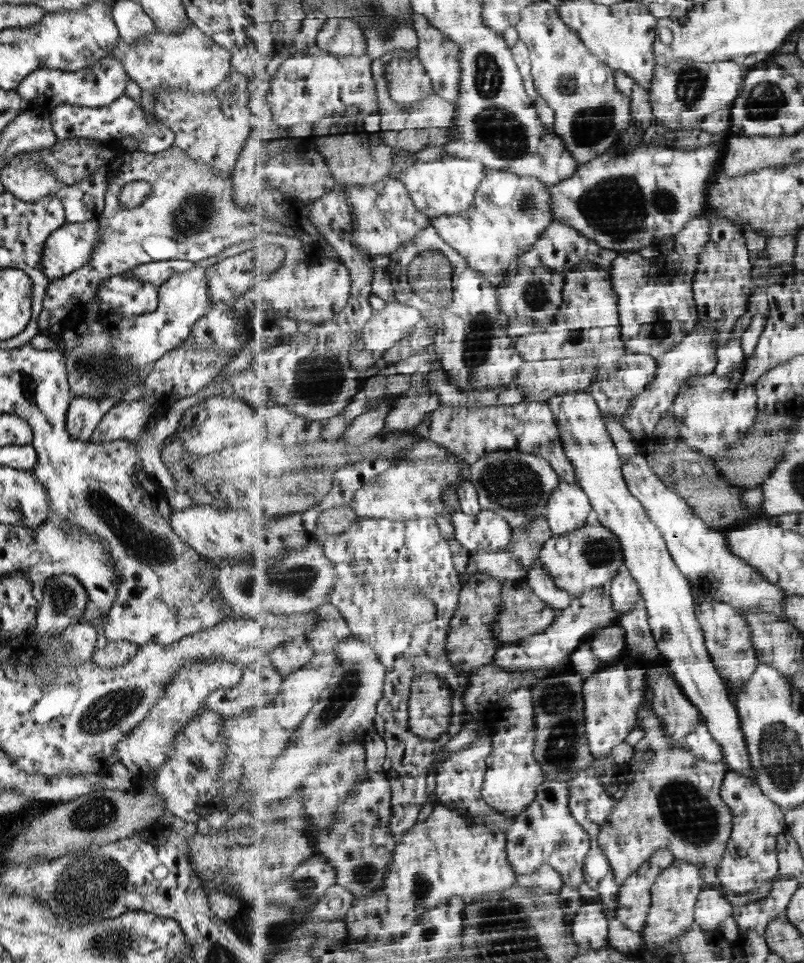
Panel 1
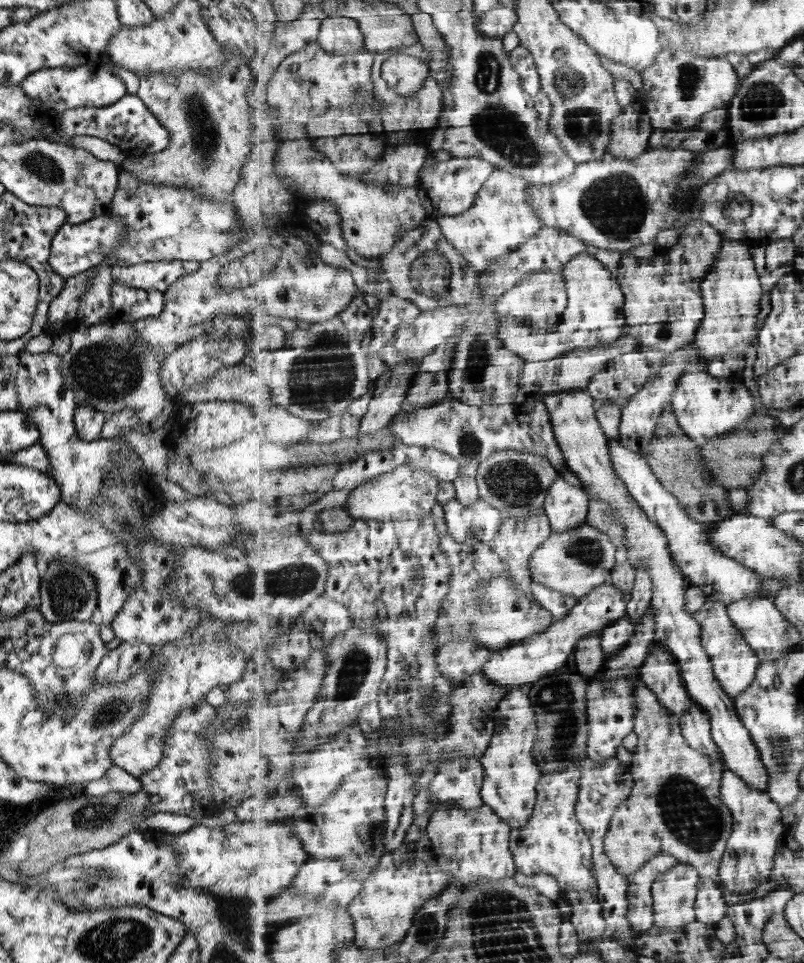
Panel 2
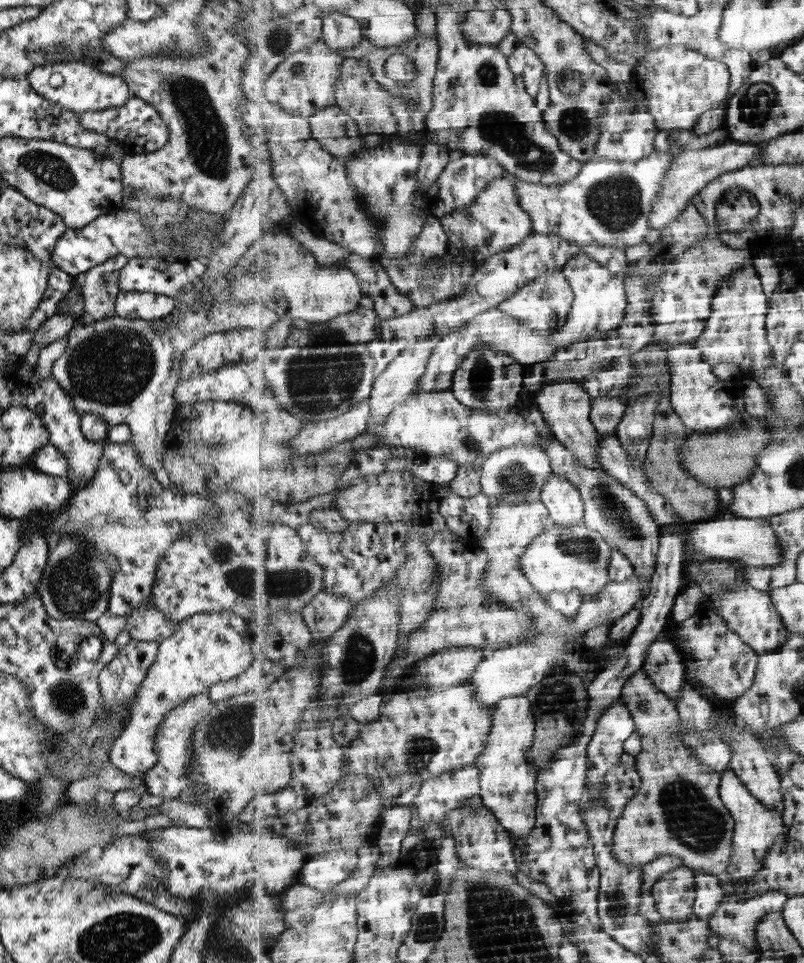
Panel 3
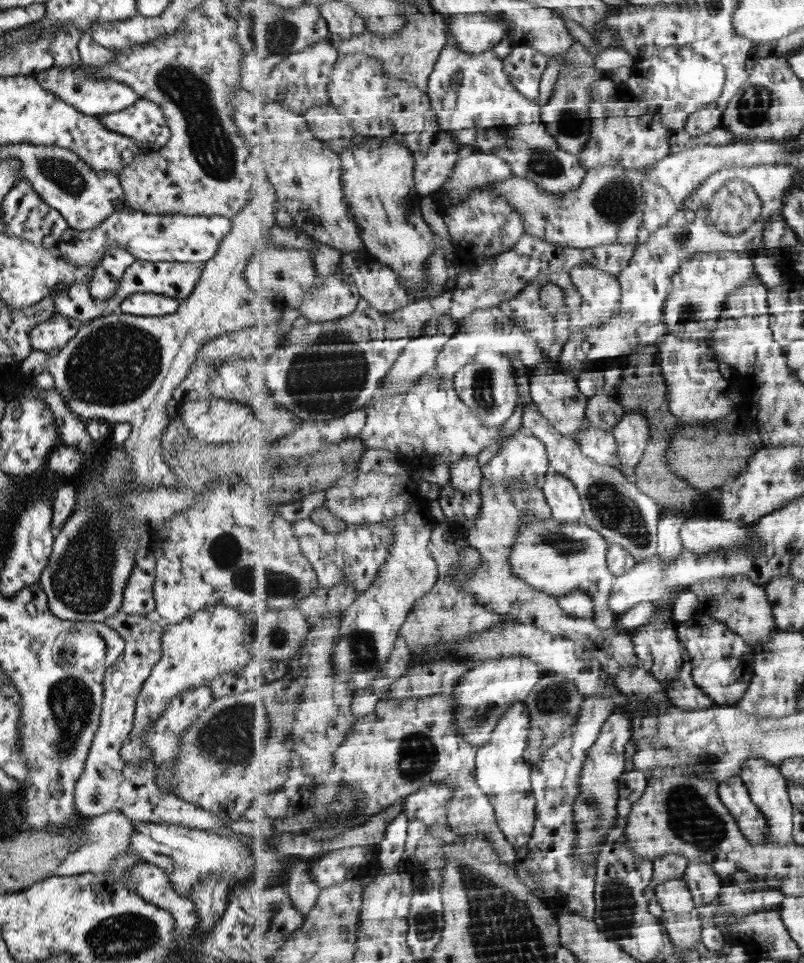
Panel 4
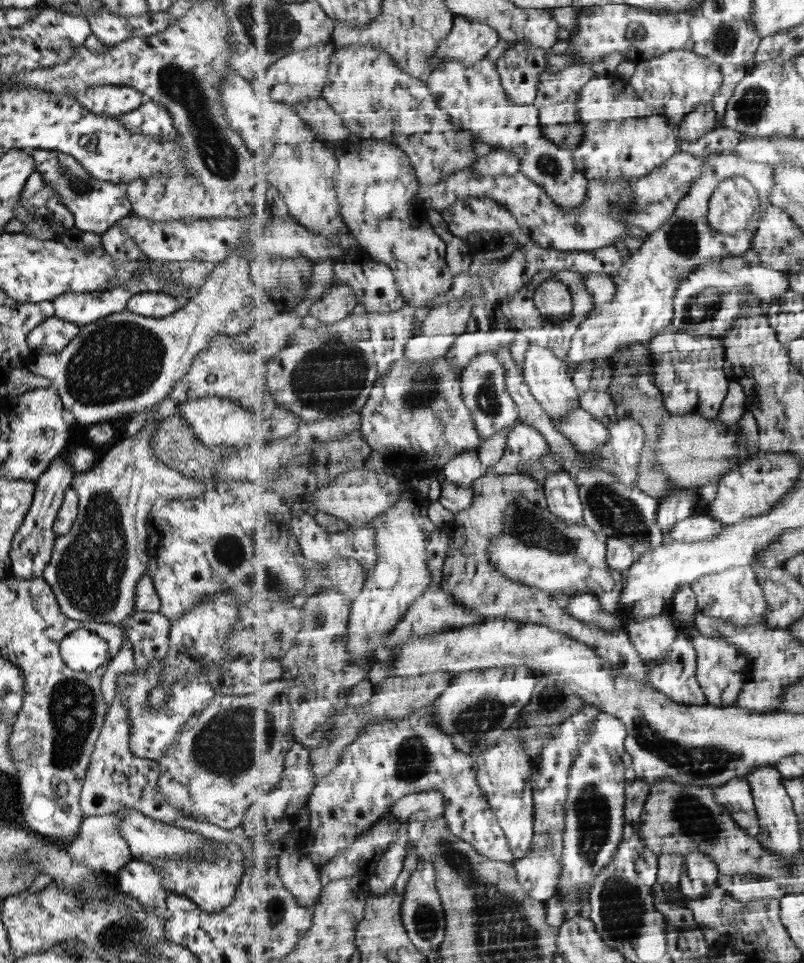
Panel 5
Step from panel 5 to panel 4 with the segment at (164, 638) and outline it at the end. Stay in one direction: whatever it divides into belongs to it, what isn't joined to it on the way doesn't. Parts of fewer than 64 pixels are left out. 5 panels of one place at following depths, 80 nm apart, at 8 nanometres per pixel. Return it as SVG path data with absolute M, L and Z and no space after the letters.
M123 613L123 624L133 624L133 640L127 634L124 649L118 659L107 667L102 678L102 701L100 717L94 732L81 774L74 784L73 802L76 812L82 817L94 817L110 810L121 810L132 822L180 825L189 829L208 831L224 826L212 812L181 801L169 792L163 793L154 783L155 763L124 762L119 756L120 746L127 740L132 727L134 700L148 678L150 668L161 656L160 638L163 622L154 615L127 615Z

